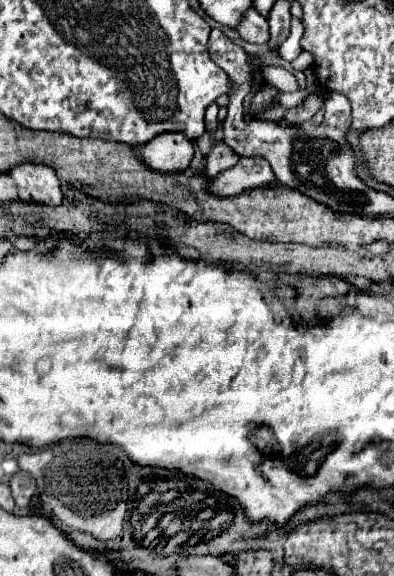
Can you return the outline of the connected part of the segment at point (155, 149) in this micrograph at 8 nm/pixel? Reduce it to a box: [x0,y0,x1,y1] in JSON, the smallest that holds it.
[141,131,193,171]

